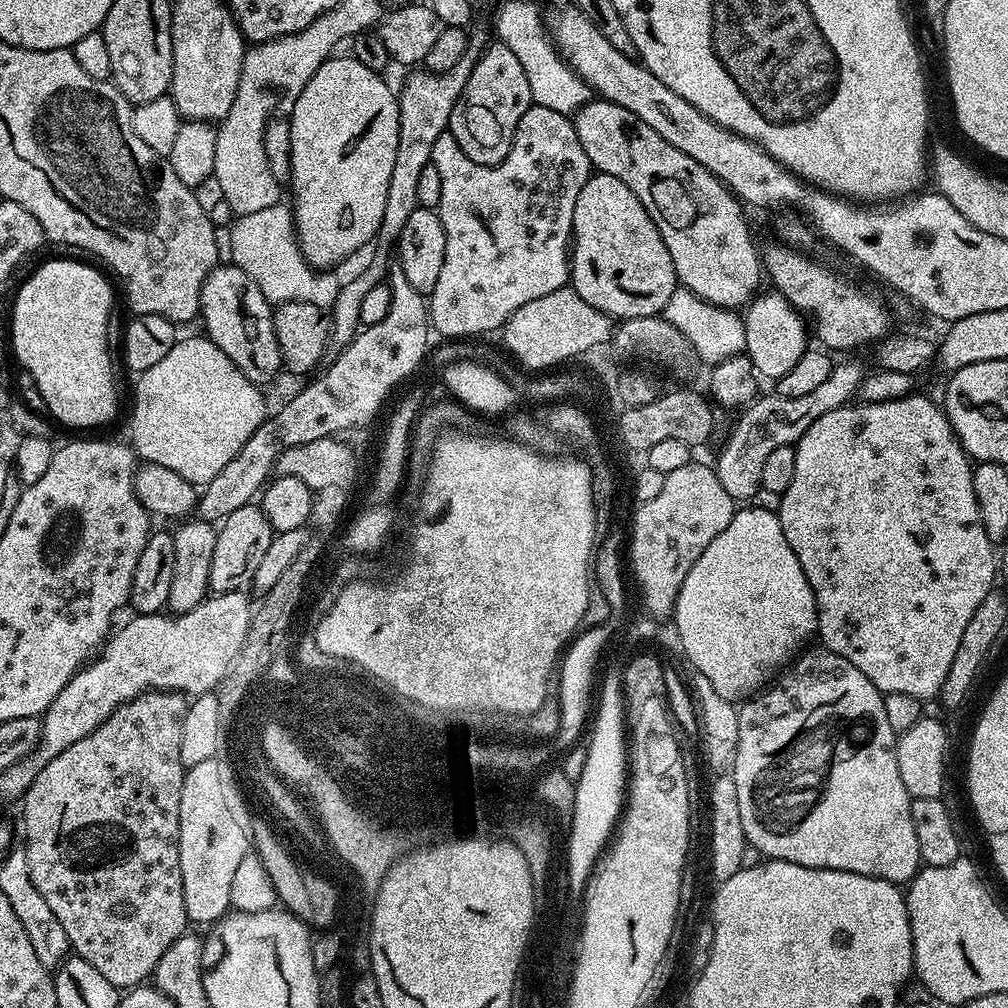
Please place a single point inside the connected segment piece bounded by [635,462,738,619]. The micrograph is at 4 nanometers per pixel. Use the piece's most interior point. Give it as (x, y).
(672, 529)

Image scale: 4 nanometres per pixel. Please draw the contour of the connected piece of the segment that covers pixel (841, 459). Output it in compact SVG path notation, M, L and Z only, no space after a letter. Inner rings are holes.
M909 394L897 400L887 400L881 404L861 403L859 405L860 408L855 408L855 403L849 402L844 407L838 410L830 410L830 414L822 414L822 418L815 420L808 427L803 438L797 440L794 445L796 449L794 478L790 481L790 486L779 497L780 508L778 507L778 515L780 517L780 525L782 526L782 534L786 534L786 542L790 542L790 546L802 566L802 574L806 574L806 578L814 590L818 640L824 643L821 645L827 651L838 654L838 658L846 658L846 662L850 662L850 666L858 666L858 670L862 670L862 674L866 674L866 678L870 678L870 682L874 682L874 686L880 693L887 694L893 692L894 694L910 694L911 696L927 698L927 696L935 697L939 693L942 682L950 670L950 662L954 662L954 654L958 651L958 642L962 642L962 630L966 630L966 625L969 624L971 616L974 615L974 610L978 610L978 606L982 606L982 598L986 598L986 594L993 591L995 584L992 583L998 580L998 559L996 560L996 552L992 549L995 548L994 542L986 534L986 530L982 526L982 518L978 514L978 500L974 498L974 478L972 477L973 461L968 453L964 451L964 447L962 447L959 440L957 440L956 431L950 426L948 416L945 415L943 407L937 401L935 404L934 401L927 400L924 396L916 395Z

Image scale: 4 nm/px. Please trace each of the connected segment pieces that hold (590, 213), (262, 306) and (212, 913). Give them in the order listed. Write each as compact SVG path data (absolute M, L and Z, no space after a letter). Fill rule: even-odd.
M596 172L589 175L586 186L582 186L582 194L578 194L578 202L574 202L572 240L570 287L579 294L582 302L590 302L594 310L602 310L620 322L658 316L678 291L674 262L670 258L670 250L666 250L666 242L662 242L658 226L654 226L650 214L646 214L646 206L638 202L638 194L634 194L626 182L618 182L618 178L610 174Z
M217 265L203 282L200 318L204 320L205 335L257 386L265 386L272 381L283 367L274 316L273 305L262 290L236 265Z
M213 758L187 769L182 782L178 858L182 866L182 898L193 925L211 926L232 908L230 881L249 850L249 825L230 810L218 762Z

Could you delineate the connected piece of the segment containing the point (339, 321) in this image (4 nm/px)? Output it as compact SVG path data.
M470 50L450 71L437 74L427 70L416 70L412 77L398 88L400 102L400 137L398 138L398 154L394 154L394 170L390 173L390 190L386 190L386 210L382 210L382 222L374 237L376 257L357 274L353 280L345 279L340 285L338 298L330 309L330 340L333 345L343 346L356 338L361 331L360 315L362 314L362 298L366 298L369 290L374 290L386 276L390 261L388 251L397 247L402 226L406 226L410 214L420 207L418 202L418 181L422 169L432 162L434 142L443 132L448 131L448 119L454 110L454 102L462 94L466 82L476 63L477 53Z

